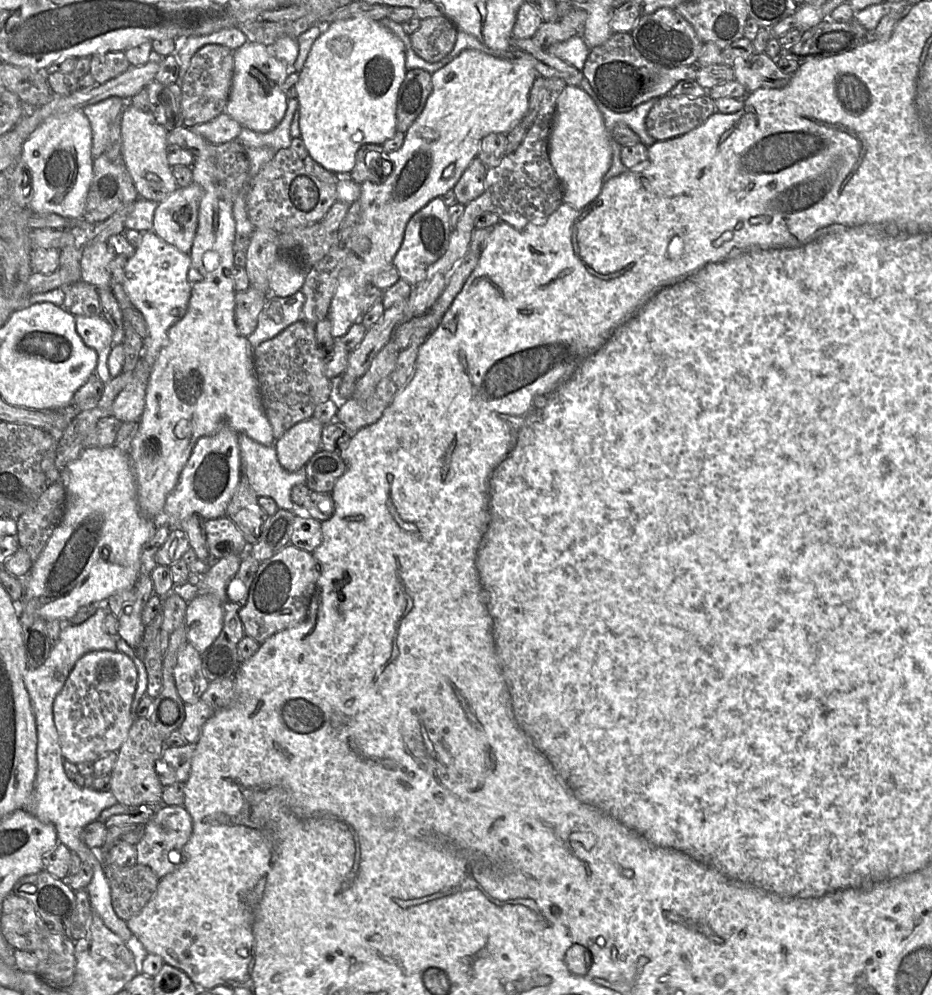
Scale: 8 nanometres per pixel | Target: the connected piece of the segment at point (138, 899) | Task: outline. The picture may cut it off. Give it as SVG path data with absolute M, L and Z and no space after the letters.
M130 824L125 826L115 826L108 828L105 843L98 850L98 854L103 864L105 875L108 879L111 889L112 907L116 915L127 922L130 918L136 915L147 904L154 895L160 879L153 870L145 865L135 864L130 867L120 867L110 863L109 854L112 848L120 841L120 836L124 833L134 830L141 824Z

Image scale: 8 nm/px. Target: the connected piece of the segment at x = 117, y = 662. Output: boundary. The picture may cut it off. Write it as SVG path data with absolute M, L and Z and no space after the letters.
M91 651L75 663L54 702L54 722L66 761L94 763L109 752L118 751L135 720L131 703L137 679L135 664L119 651Z

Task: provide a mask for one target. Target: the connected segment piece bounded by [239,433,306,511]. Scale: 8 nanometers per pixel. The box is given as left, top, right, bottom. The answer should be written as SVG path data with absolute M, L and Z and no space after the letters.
M244 433L239 434L241 455L241 475L244 475L258 497L267 496L275 500L279 509L297 510L291 498L291 491L296 485L306 484L305 467L295 472L288 472L280 464L275 445L263 445Z

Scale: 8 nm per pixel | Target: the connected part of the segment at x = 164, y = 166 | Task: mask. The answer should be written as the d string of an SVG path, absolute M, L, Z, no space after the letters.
M128 105L122 114L122 154L138 195L147 200L161 203L177 188L177 182L168 162L168 131L160 125L153 114Z

